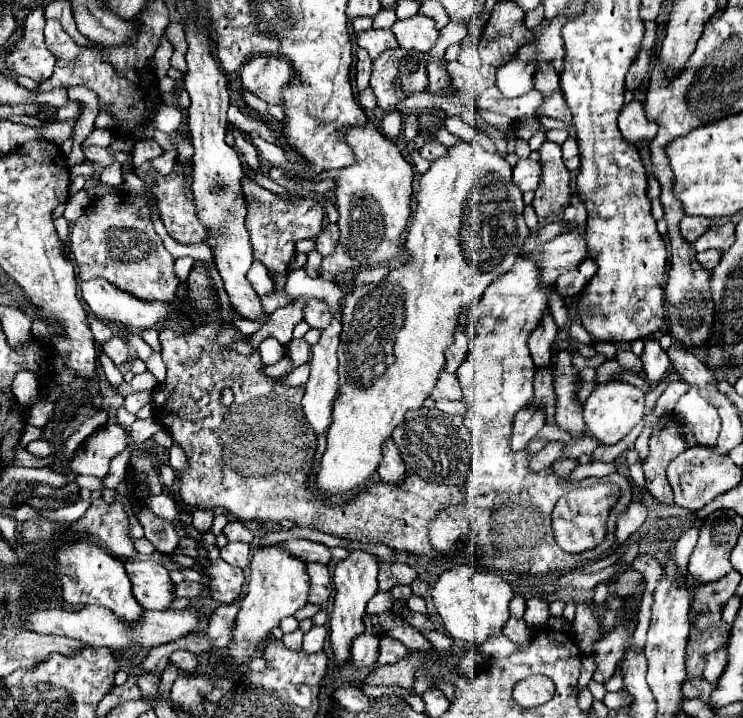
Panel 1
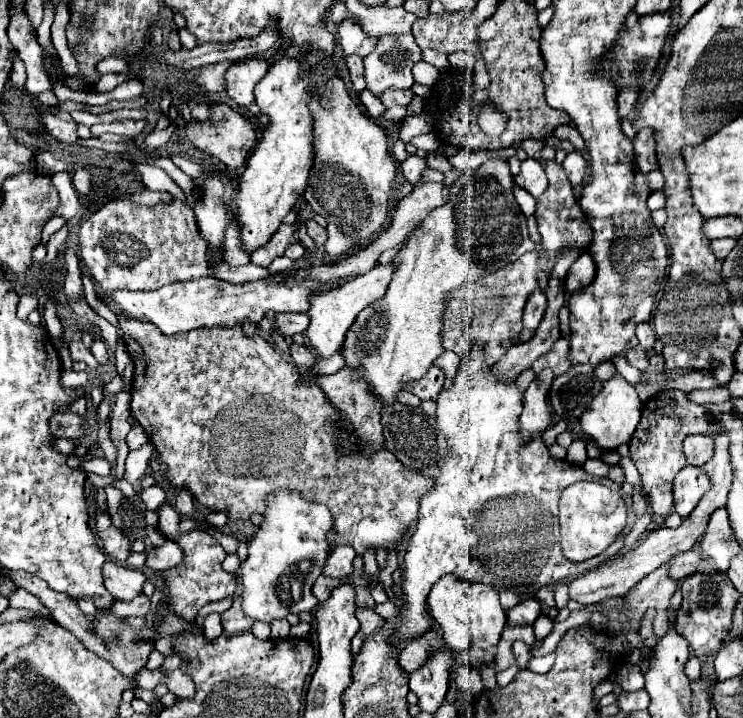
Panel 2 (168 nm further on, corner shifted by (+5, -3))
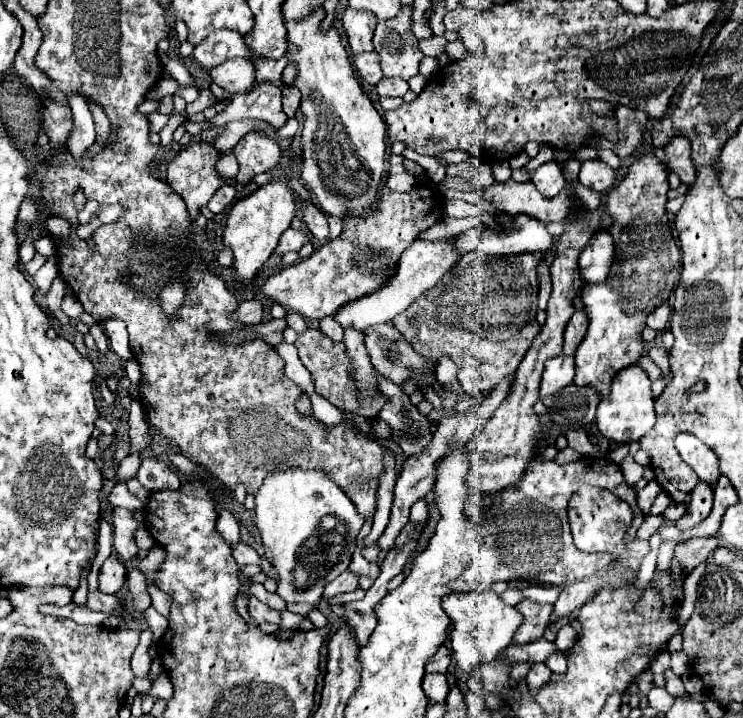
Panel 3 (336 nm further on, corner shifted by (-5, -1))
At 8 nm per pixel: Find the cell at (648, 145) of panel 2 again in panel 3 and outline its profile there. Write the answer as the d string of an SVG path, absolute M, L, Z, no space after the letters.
M676 135L672 137L666 147L664 147L664 155L666 155L666 165L668 165L668 171L672 173L678 173L680 181L690 185L694 181L694 165L690 161L690 143L688 139Z

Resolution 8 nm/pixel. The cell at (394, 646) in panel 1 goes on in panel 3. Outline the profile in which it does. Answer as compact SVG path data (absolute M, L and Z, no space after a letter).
M442 645L436 655L426 663L426 673L446 673L450 667L450 653L448 649Z

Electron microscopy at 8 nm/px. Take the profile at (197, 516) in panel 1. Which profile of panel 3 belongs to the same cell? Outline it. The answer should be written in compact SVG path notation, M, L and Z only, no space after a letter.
M146 457L142 461L136 473L136 479L152 493L164 491L164 489L180 489L180 479L176 477L176 473L154 457Z

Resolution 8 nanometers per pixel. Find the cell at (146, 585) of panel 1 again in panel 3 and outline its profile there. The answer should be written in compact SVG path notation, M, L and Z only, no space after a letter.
M110 555L100 569L100 591L116 595L122 591L124 583L126 583L126 567L116 555Z

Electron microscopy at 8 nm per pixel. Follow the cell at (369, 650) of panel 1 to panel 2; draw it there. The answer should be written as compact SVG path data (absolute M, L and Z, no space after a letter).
M358 607L358 609L356 609L356 617L360 619L362 627L360 627L360 631L356 633L356 637L352 639L352 653L354 653L354 655L360 651L364 639L384 623L384 617L380 617L380 615L378 615L374 609L370 609L370 607Z

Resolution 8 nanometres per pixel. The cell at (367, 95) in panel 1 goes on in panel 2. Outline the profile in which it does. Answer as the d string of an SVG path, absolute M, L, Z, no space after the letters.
M364 89L362 93L360 93L360 99L362 99L362 103L364 103L364 107L366 107L366 111L368 111L368 115L370 117L382 117L384 115L384 111L386 111L386 107L382 105L382 101L376 97L376 95L372 95L368 89Z

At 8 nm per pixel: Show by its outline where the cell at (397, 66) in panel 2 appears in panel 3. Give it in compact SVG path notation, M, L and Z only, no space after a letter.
M402 7L402 13L390 21L380 21L374 33L374 49L382 59L384 77L410 79L418 75L422 51L412 29L412 7Z

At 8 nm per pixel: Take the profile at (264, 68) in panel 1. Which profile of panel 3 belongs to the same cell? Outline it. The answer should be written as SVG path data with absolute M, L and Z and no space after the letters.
M228 59L210 71L212 81L230 95L250 93L256 81L256 69L248 59Z

